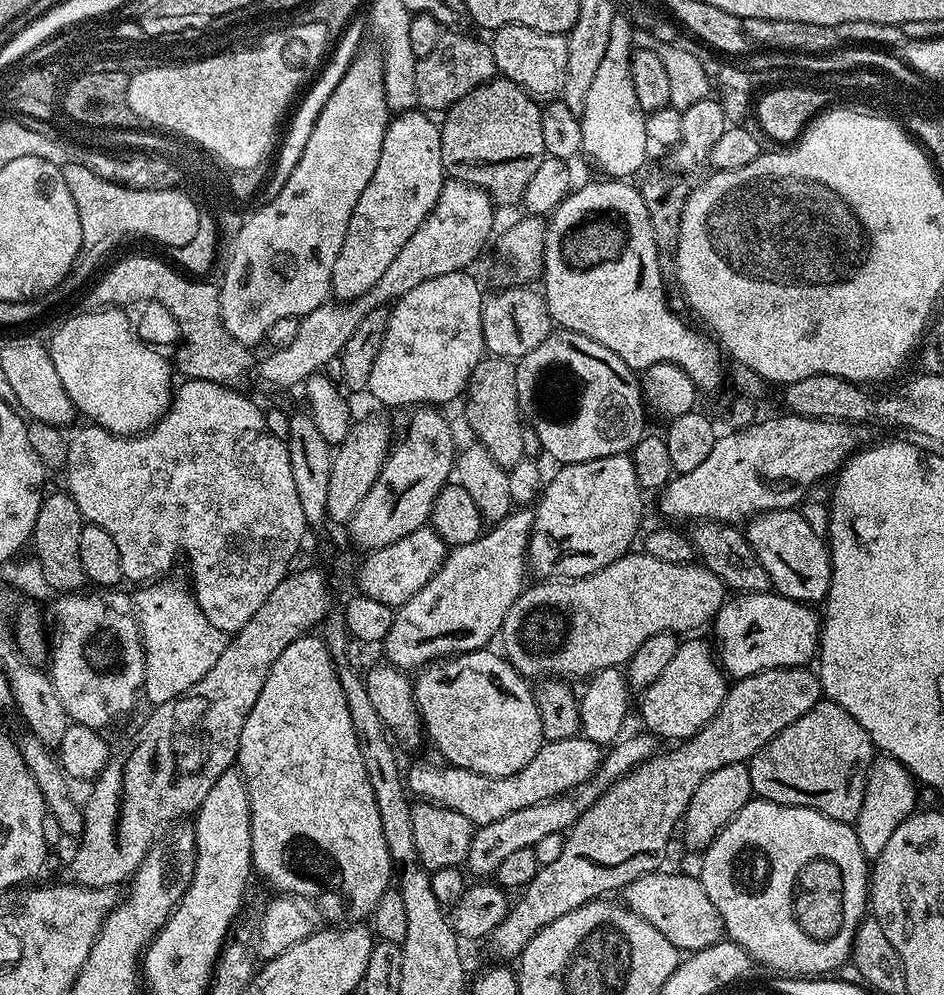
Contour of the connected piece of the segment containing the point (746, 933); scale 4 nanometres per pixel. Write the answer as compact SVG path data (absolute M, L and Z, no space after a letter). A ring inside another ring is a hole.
M753 798L746 806L742 806L742 810L738 810L736 817L716 835L712 845L704 849L702 859L704 861L700 864L698 879L700 885L706 890L706 894L710 894L710 902L714 902L722 918L727 939L742 946L742 950L746 950L757 965L765 964L766 967L773 968L776 974L795 974L800 978L820 978L825 974L835 973L832 971L843 960L845 963L851 957L854 934L861 920L865 919L866 909L870 904L870 864L862 854L862 846L858 846L858 838L853 825L838 822L813 808L775 804L769 800Z

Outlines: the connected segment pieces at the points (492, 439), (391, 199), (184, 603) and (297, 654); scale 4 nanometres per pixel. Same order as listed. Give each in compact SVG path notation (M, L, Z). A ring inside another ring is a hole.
M485 355L470 374L463 400L464 416L476 435L473 437L488 451L490 458L498 462L498 466L510 469L519 460L525 459L521 443L522 413L518 402L516 364L513 361L505 360L502 356Z
M420 110L402 112L389 119L386 138L382 138L382 154L378 154L374 178L370 178L366 190L362 190L362 198L358 198L358 206L355 206L346 228L345 242L342 243L334 263L331 295L337 301L357 300L362 294L366 294L370 286L374 286L378 278L382 278L386 266L394 262L398 250L402 250L402 246L410 242L410 234L414 234L418 226L422 226L430 210L434 210L434 202L438 202L438 194L444 185L446 173L442 166L440 130L437 121L431 119L435 120Z
M148 582L135 589L132 596L132 607L136 610L136 621L140 627L140 637L144 643L144 686L143 699L149 700L149 705L155 706L162 702L170 702L176 696L180 696L190 686L194 686L218 662L222 650L226 650L230 636L229 633L218 630L202 614L197 606L195 597L185 588L179 588L176 584L164 584L165 582Z
M305 634L299 636L294 642L290 642L290 646L286 646L286 650L282 650L282 654L277 660L272 663L270 670L266 674L266 682L262 686L262 690L258 694L258 702L254 702L254 706L250 710L250 714L246 718L246 726L242 726L242 738L240 739L240 745L238 746L238 754L236 755L236 764L238 765L238 771L244 778L244 785L248 791L248 797L250 798L250 846L252 847L252 871L257 877L261 876L270 887L276 888L277 893L291 894L296 898L304 898L300 896L309 896L310 899L316 900L316 908L325 916L327 923L332 926L347 926L349 924L359 924L367 921L371 917L373 910L378 906L378 898L382 898L384 892L389 891L391 882L394 880L394 872L392 876L392 867L394 867L394 861L390 850L388 849L388 843L386 838L382 834L382 818L378 814L378 806L376 805L376 799L374 798L374 790L370 786L370 778L366 774L366 766L362 766L362 754L360 753L360 743L355 734L354 723L350 718L350 709L346 704L346 697L342 692L342 685L338 680L338 674L335 673L335 667L332 665L330 652L324 644L319 635Z

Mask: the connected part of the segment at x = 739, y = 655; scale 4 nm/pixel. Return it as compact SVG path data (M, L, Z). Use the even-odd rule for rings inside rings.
M772 590L733 595L725 599L714 617L719 663L725 673L736 680L771 668L803 668L811 665L820 646L821 623L815 607Z

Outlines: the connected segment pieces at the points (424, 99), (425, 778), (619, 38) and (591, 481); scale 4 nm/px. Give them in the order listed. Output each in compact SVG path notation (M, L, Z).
M464 30L445 31L438 38L438 46L417 59L418 105L429 113L443 114L454 106L454 102L470 94L470 90L482 86L487 80L497 79L497 76L494 54L485 41L483 44L467 36Z
M577 734L565 740L545 742L538 754L522 766L522 770L509 776L483 776L465 768L416 764L409 772L407 769L406 788L413 797L416 795L421 801L454 810L473 826L479 826L498 822L498 818L506 818L506 814L514 814L514 810L526 810L526 806L571 792L599 770L601 759L601 745L588 740L583 734Z
M621 14L616 15L610 24L610 39L605 57L594 74L580 117L583 142L581 151L604 171L601 173L613 179L632 178L632 175L643 168L650 151L646 138L646 113L638 102L633 82L634 35L636 30L631 21Z
M628 454L594 458L557 469L552 481L543 485L534 504L527 567L531 571L533 568L540 578L582 578L586 574L594 574L599 568L610 566L610 562L619 556L628 555L633 547L632 539L640 528L640 519L644 516L644 500L640 497L642 489L635 477L634 462Z

